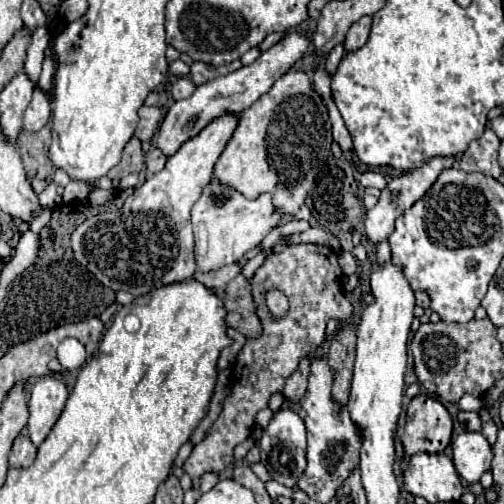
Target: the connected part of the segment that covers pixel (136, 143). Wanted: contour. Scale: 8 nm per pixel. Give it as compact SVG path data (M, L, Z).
M131 137L131 141L125 145L123 159L119 161L119 165L115 165L115 169L111 169L109 177L111 177L111 179L121 179L123 175L139 173L141 169L143 169L143 151L141 151L141 141L139 141L137 137Z

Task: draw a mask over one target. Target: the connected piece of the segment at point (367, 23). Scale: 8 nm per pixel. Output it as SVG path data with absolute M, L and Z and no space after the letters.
M365 15L355 25L351 25L351 29L347 33L347 39L345 39L345 51L355 51L361 45L365 45L367 37L369 37L369 31L371 31L371 17Z

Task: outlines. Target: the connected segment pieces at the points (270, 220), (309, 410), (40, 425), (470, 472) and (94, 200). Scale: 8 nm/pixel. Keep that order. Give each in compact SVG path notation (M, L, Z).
M211 181L191 209L197 269L201 273L209 273L221 269L223 265L239 261L247 251L251 251L263 241L263 237L275 227L279 219L281 213L275 211L271 197L267 193L257 199L245 199L231 187L223 187L217 181Z
M313 359L311 361L311 375L309 375L309 387L299 407L299 417L303 419L307 427L307 467L305 473L299 479L299 489L305 491L311 499L319 503L327 503L333 499L335 491L343 485L343 481L349 477L351 469L359 463L359 447L361 447L361 435L359 427L351 421L349 411L345 405L337 405L331 397L331 385L333 385L333 371L329 369L325 359Z
M41 377L33 387L31 387L31 397L29 397L29 439L35 447L39 447L49 431L53 429L55 421L59 419L65 401L69 397L69 391L65 383L57 377Z
M463 431L453 439L451 447L455 469L467 483L477 483L481 475L491 469L493 451L481 433Z
M96 189L88 196L88 205L91 207L97 207L105 204L114 198L114 193L111 190Z

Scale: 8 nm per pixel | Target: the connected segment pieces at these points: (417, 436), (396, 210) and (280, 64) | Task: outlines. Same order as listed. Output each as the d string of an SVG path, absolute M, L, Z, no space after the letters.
M419 393L407 407L407 423L401 435L405 461L415 453L443 453L451 443L451 431L453 421L441 401Z
M433 157L427 161L427 165L419 167L419 169L413 169L413 171L407 171L403 173L401 177L395 177L391 183L387 183L387 187L381 191L381 197L379 197L379 203L367 211L367 217L365 217L365 233L367 233L367 239L371 243L381 243L385 241L393 229L395 229L395 219L405 211L409 209L415 201L419 201L427 191L429 187L435 183L435 179L439 177L439 173L447 167L453 165L453 159L451 157Z
M289 31L279 43L275 43L271 49L263 51L251 65L241 67L239 71L233 71L233 73L229 73L225 77L217 77L213 81L207 81L207 83L199 85L191 97L175 101L169 107L169 111L167 111L167 115L165 115L163 123L161 123L159 135L157 135L157 147L167 157L171 157L187 139L195 137L215 117L223 115L225 111L233 111L233 113L245 111L261 95L265 95L273 87L273 83L281 75L285 75L303 57L307 47L309 47L309 39L307 39L305 31Z

